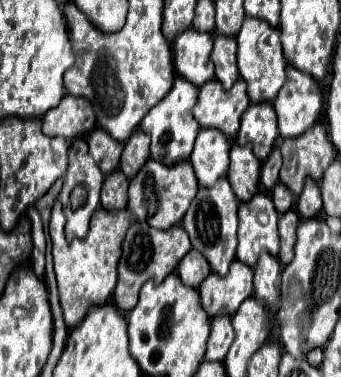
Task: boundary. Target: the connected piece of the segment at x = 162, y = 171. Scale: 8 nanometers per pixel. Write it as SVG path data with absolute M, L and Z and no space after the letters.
M148 159L140 167L140 173L136 173L136 177L130 179L128 209L132 211L136 221L148 223L156 229L168 229L182 221L196 191L198 191L198 181L196 181L190 161L180 161L180 163L174 163L172 167L168 167L164 163Z

